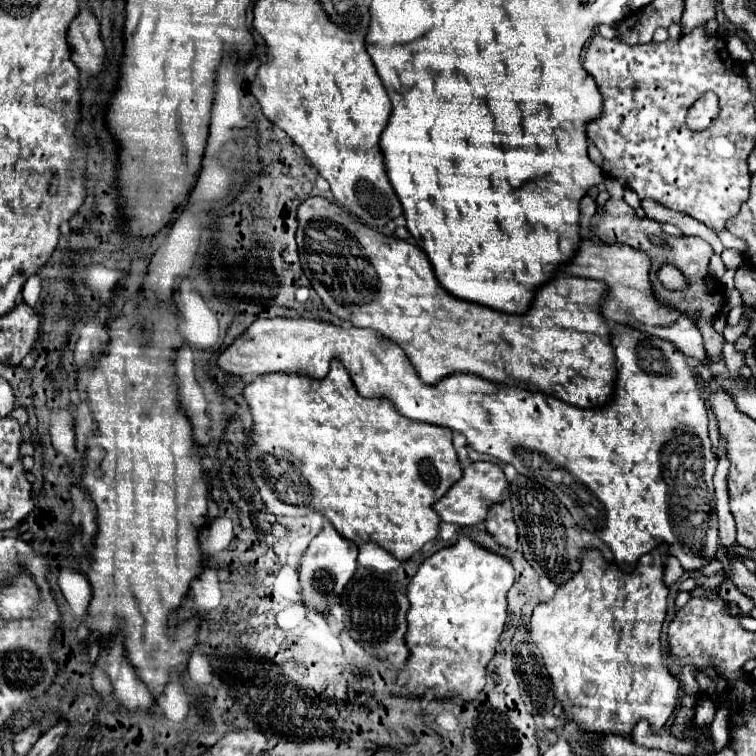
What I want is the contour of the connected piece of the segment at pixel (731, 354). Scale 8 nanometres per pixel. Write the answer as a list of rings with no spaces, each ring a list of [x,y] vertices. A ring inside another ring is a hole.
[[[725,343],[723,357],[725,357],[725,365],[729,369],[729,375],[739,377],[739,369],[745,365],[745,353],[739,353],[739,351],[735,351],[735,347],[731,343]]]

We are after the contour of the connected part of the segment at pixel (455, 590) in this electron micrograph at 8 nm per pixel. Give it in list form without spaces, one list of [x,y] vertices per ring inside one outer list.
[[[461,533],[457,543],[443,547],[431,557],[427,557],[415,577],[407,585],[407,599],[411,603],[407,613],[407,645],[411,657],[403,671],[399,673],[397,687],[407,687],[405,693],[421,695],[423,689],[435,689],[437,697],[463,697],[473,701],[485,685],[485,667],[495,655],[497,641],[505,629],[507,621],[507,591],[515,583],[515,569],[511,561],[499,553],[493,553],[477,545],[469,535]]]

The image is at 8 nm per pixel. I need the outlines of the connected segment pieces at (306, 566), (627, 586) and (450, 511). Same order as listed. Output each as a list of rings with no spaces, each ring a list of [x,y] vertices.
[[[325,523],[323,531],[313,539],[313,543],[307,547],[307,551],[301,555],[301,561],[299,561],[299,583],[301,583],[303,603],[321,613],[327,613],[329,609],[333,609],[341,601],[339,597],[357,569],[357,553],[359,549],[353,541],[343,539],[331,527],[331,523]]]
[[[659,545],[639,559],[633,573],[623,573],[615,563],[605,561],[599,549],[589,549],[581,555],[579,571],[557,587],[553,599],[539,603],[531,615],[529,633],[545,659],[555,697],[563,703],[567,715],[591,733],[629,735],[639,719],[647,719],[653,729],[659,729],[667,723],[679,703],[679,681],[669,671],[659,637],[667,617],[669,597],[669,587],[663,581],[663,559],[667,553],[667,545]]]
[[[477,461],[477,463],[471,463],[471,465],[467,465],[463,469],[463,477],[443,495],[443,499],[439,499],[433,505],[433,509],[437,511],[437,515],[445,523],[455,523],[455,525],[461,525],[461,527],[477,525],[477,523],[481,523],[485,519],[487,509],[493,503],[503,501],[503,491],[507,489],[507,485],[509,483],[507,483],[503,471],[497,465],[485,463],[485,461]]]

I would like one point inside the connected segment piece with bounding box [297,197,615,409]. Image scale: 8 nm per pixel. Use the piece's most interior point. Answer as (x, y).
(560, 345)

